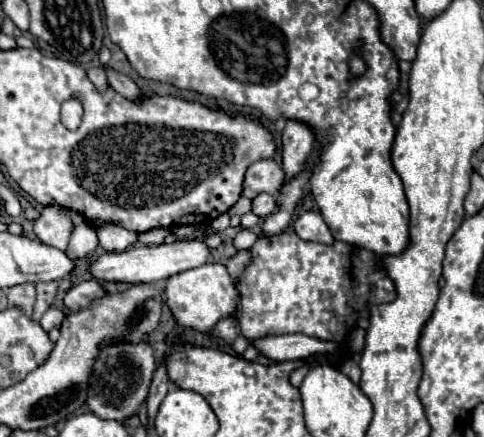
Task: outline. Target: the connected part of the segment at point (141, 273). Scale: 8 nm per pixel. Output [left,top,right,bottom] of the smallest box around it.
[89,239,209,283]

